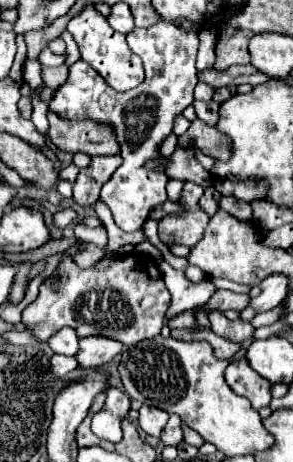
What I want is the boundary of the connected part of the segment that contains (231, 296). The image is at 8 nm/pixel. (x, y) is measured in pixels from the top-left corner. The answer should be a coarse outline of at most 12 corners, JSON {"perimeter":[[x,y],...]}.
{"perimeter":[[217,290],[203,310],[245,310],[249,294]]}

